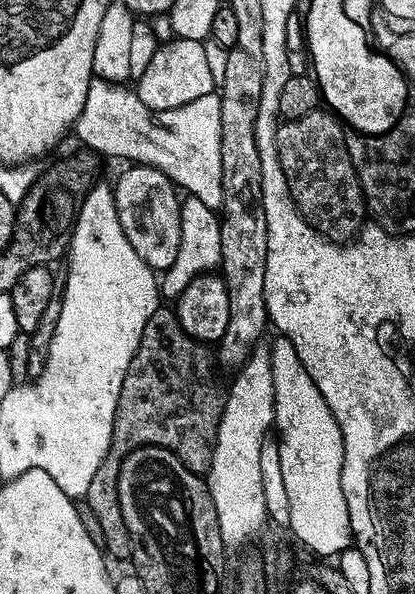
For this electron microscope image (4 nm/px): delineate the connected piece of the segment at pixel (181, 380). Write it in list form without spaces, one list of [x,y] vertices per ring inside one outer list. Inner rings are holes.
[[[157,308],[154,316],[146,320],[146,328],[142,328],[142,340],[136,349],[134,360],[124,377],[122,392],[118,396],[114,428],[112,429],[112,443],[102,460],[98,464],[98,472],[94,472],[94,480],[90,480],[90,488],[86,488],[83,501],[90,504],[90,512],[94,512],[98,524],[102,528],[103,549],[109,555],[124,560],[132,557],[132,541],[130,532],[122,520],[122,508],[118,500],[118,472],[131,450],[140,446],[166,446],[174,452],[190,468],[190,472],[207,475],[210,464],[214,460],[214,444],[218,436],[218,424],[222,409],[222,390],[216,387],[216,374],[212,371],[214,358],[208,355],[209,347],[205,343],[197,342],[182,328],[175,309]]]

